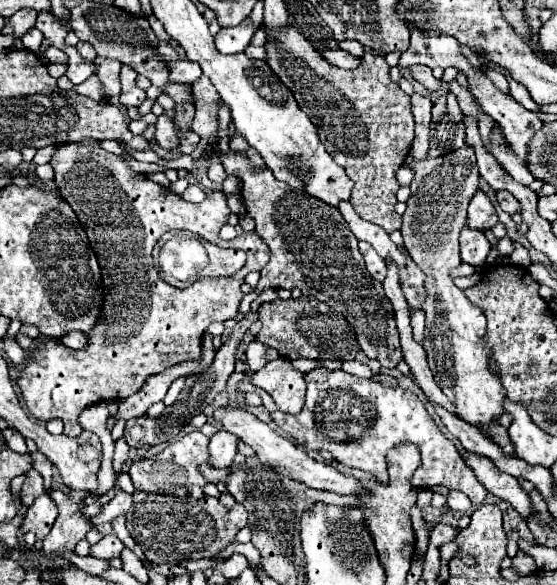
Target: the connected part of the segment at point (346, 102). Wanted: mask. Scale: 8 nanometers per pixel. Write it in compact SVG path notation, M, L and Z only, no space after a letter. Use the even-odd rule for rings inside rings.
M294 27L284 31L266 31L266 63L280 81L294 93L298 107L310 117L318 129L318 137L326 151L346 169L354 181L350 201L356 213L380 225L384 231L400 229L400 215L394 211L396 183L394 173L402 167L414 139L414 117L410 97L390 79L390 65L382 55L366 53L356 69L340 69L330 65ZM286 59L286 61L278 61ZM306 59L306 61L292 61Z

